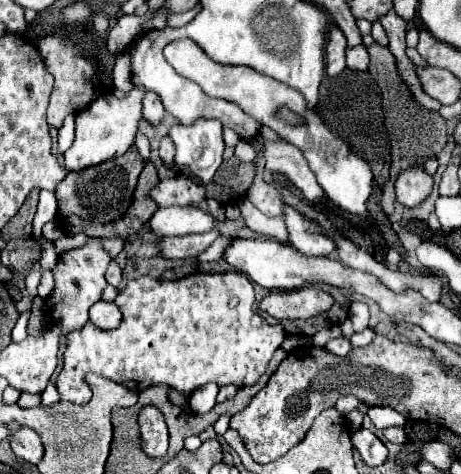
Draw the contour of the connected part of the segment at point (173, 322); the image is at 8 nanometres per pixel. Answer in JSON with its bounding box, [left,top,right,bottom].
[55,272,287,404]

